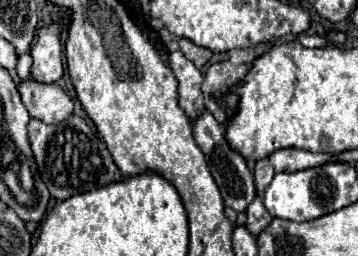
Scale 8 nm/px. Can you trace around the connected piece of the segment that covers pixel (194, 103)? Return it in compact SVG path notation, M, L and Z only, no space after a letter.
M182 51L168 53L168 65L174 71L178 79L178 95L180 95L180 107L188 113L190 119L194 119L198 113L204 111L204 99L202 99L202 73L194 67L190 59L182 55Z

